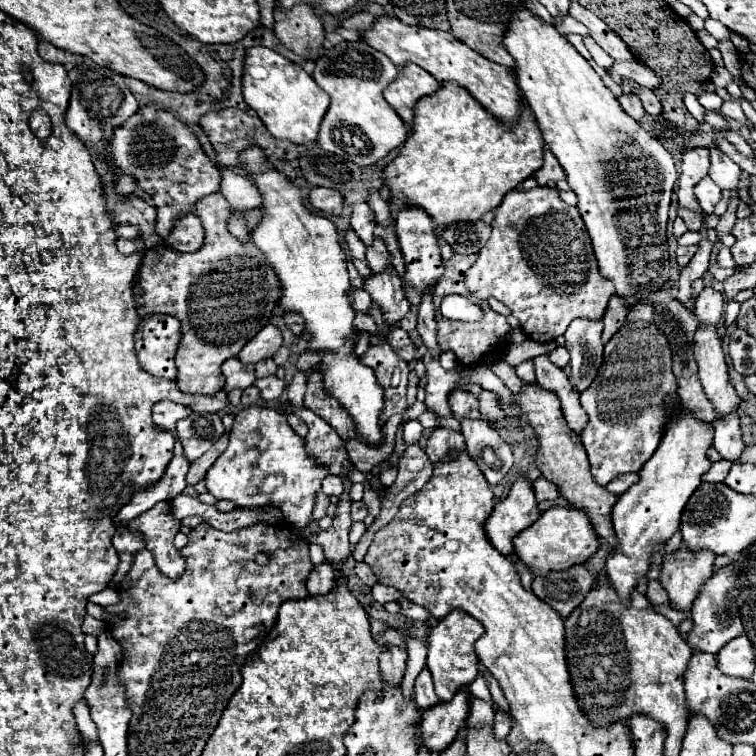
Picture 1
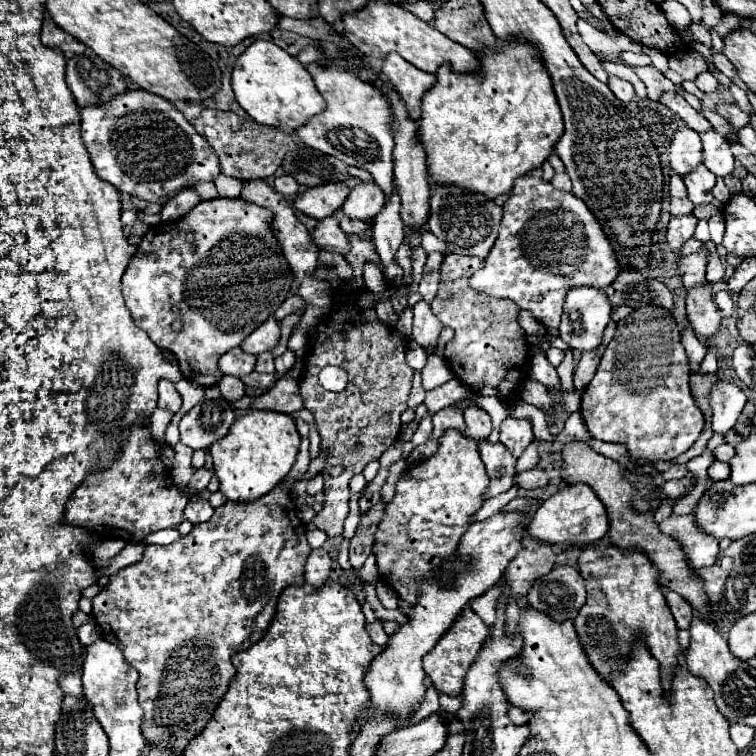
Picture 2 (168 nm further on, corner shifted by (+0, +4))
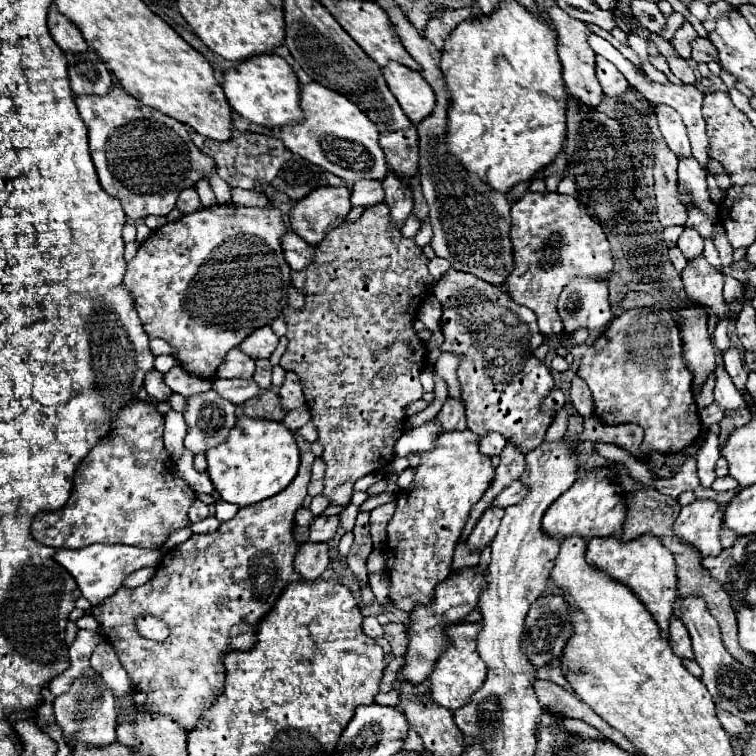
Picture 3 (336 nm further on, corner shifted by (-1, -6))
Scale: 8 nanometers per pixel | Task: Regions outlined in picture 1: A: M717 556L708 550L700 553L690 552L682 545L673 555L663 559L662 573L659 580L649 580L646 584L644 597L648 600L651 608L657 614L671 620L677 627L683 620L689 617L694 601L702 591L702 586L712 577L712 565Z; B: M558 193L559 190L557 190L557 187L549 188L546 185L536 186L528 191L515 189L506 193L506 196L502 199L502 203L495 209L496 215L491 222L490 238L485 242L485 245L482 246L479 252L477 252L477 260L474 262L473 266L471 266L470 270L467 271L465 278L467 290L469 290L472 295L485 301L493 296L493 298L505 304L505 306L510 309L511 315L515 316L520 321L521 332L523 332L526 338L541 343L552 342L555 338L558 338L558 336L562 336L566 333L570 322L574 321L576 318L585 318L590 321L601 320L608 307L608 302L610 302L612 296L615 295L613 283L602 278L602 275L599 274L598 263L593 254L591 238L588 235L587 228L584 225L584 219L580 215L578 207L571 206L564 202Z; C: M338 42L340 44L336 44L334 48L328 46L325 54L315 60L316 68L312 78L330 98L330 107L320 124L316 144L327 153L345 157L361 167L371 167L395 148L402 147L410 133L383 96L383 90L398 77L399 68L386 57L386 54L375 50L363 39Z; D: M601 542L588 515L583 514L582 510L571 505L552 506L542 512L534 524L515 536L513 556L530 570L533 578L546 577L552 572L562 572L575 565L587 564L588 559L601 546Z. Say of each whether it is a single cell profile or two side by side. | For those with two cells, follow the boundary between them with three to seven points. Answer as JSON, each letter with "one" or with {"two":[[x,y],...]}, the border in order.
{"A":{"two":[[659,580],[667,594],[669,605],[678,612],[686,612],[688,614]]},"B":"one","C":"one","D":"one"}

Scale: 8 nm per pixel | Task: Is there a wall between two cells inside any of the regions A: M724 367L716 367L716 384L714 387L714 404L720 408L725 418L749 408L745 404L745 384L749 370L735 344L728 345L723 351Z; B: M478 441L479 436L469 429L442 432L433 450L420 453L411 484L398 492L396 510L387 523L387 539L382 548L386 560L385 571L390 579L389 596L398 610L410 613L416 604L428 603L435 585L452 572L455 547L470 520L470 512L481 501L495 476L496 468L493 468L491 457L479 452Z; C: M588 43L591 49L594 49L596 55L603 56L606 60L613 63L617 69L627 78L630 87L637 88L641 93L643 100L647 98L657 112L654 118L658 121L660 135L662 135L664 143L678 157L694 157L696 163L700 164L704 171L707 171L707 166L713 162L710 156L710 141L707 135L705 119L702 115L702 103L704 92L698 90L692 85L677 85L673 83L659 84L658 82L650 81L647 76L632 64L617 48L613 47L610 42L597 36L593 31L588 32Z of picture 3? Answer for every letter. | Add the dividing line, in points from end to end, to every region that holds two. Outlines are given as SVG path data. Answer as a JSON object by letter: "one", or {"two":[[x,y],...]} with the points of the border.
{"A":{"two":[[724,366],[733,384],[744,392]]},"B":"one","C":{"two":[[654,107],[659,102],[662,102],[670,105],[680,115],[686,127],[692,156]]}}

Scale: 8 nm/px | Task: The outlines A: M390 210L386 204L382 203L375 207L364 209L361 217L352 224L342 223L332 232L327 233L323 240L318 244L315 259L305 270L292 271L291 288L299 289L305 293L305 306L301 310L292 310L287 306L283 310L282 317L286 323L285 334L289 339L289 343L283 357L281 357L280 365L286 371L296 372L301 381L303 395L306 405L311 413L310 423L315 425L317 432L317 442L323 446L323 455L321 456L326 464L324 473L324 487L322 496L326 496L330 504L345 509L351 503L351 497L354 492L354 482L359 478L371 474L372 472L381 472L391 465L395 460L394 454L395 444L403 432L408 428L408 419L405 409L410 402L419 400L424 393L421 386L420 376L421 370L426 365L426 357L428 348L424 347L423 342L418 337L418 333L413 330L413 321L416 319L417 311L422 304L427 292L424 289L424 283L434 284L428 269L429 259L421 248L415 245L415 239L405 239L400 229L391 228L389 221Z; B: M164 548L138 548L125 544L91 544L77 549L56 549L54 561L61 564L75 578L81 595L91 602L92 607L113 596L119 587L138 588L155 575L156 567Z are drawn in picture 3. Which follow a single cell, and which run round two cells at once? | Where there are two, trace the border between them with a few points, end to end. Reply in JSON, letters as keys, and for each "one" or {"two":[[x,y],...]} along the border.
{"A":"one","B":{"two":[[155,567],[144,566],[131,571],[124,577],[123,585]]}}

